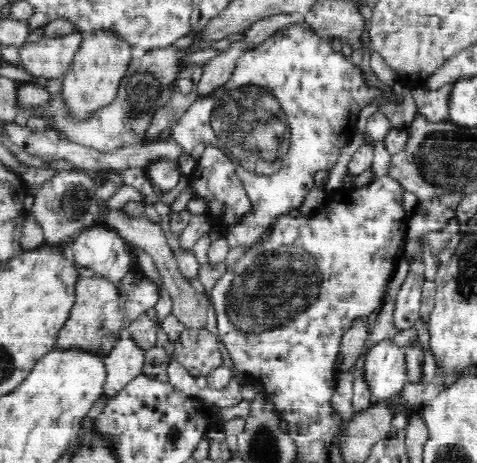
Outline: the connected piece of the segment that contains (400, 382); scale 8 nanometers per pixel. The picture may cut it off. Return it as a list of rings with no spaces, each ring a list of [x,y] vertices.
[[[380,340],[366,350],[364,372],[361,378],[368,387],[373,401],[388,398],[404,388],[406,383],[405,351],[402,347]]]

